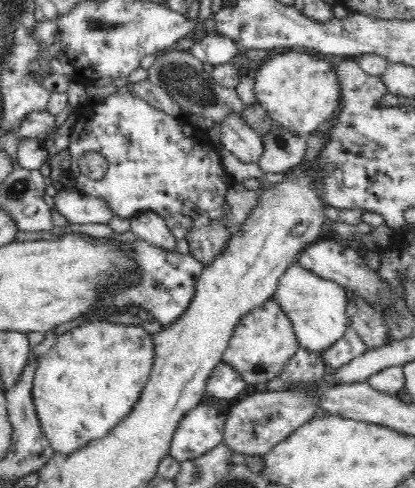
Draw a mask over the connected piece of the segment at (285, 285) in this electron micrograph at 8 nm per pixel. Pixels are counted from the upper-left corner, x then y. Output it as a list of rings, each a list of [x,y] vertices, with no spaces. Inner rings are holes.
[[[295,262],[281,275],[277,292],[272,298],[281,305],[292,322],[299,346],[313,353],[323,354],[342,337],[348,327],[346,296],[346,290],[339,284],[320,278]]]

